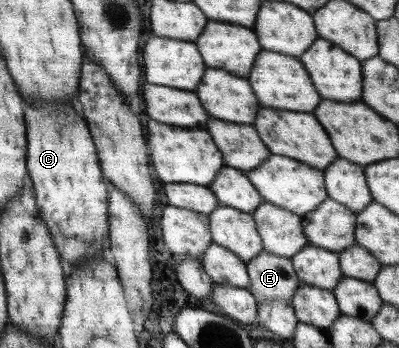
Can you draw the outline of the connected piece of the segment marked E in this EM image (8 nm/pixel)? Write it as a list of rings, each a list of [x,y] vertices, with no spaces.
[[[261,251],[246,263],[249,285],[247,289],[256,303],[280,300],[289,302],[301,285],[290,259]]]

